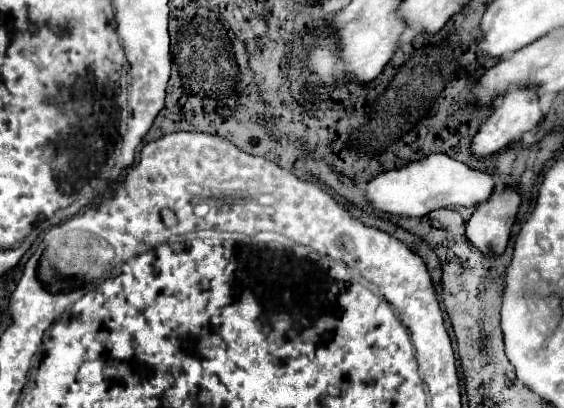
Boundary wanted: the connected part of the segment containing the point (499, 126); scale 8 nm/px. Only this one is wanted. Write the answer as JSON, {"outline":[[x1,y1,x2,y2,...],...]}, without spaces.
{"outline":[[510,90,494,108,492,114,486,118,484,124,480,124,478,134,470,142,470,154,474,160,486,160,496,152,502,152,510,148,512,144,520,142,526,132,534,132,536,126,542,120,540,104,534,94,534,90]]}

